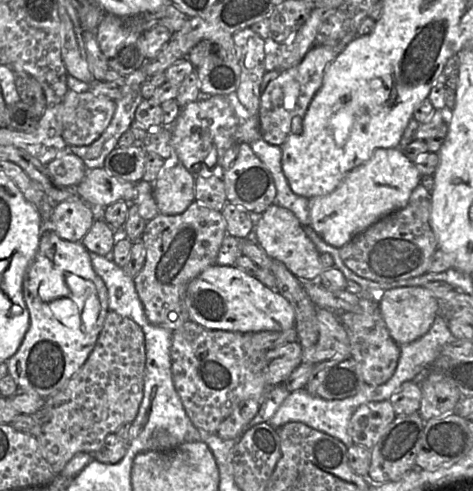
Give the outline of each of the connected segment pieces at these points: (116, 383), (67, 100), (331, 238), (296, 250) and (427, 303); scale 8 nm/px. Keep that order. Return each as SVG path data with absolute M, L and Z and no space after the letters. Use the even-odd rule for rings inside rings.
M108 310L96 346L86 362L69 382L47 398L44 404L44 408L50 413L50 419L40 425L41 432L36 440L54 474L59 475L75 454L94 454L109 434L115 434L122 424L134 421L143 398L145 365L145 335L142 328L132 319Z
M69 90L59 108L62 137L67 146L87 146L97 140L109 126L116 110L116 102L91 91L77 93Z
M396 148L377 149L372 157L353 169L331 193L309 200L310 225L329 245L341 248L383 217L403 209L421 174L404 152Z
M272 204L255 222L253 234L254 241L271 259L284 263L288 270L301 281L313 280L326 270L320 261L320 253L305 234L302 225L286 208Z
M406 286L386 290L379 301L379 310L391 338L399 345L422 337L439 315L438 299L423 286Z

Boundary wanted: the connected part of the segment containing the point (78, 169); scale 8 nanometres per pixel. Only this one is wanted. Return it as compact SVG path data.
M68 147L47 164L47 169L57 185L66 187L76 187L87 172L84 161Z

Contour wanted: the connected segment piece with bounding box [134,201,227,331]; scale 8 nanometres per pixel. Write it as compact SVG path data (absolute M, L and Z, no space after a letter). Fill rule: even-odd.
M197 201L181 214L158 214L147 222L141 236L146 259L143 269L134 277L134 283L151 324L175 331L189 320L185 304L187 286L206 268L216 265L226 234L221 212Z

